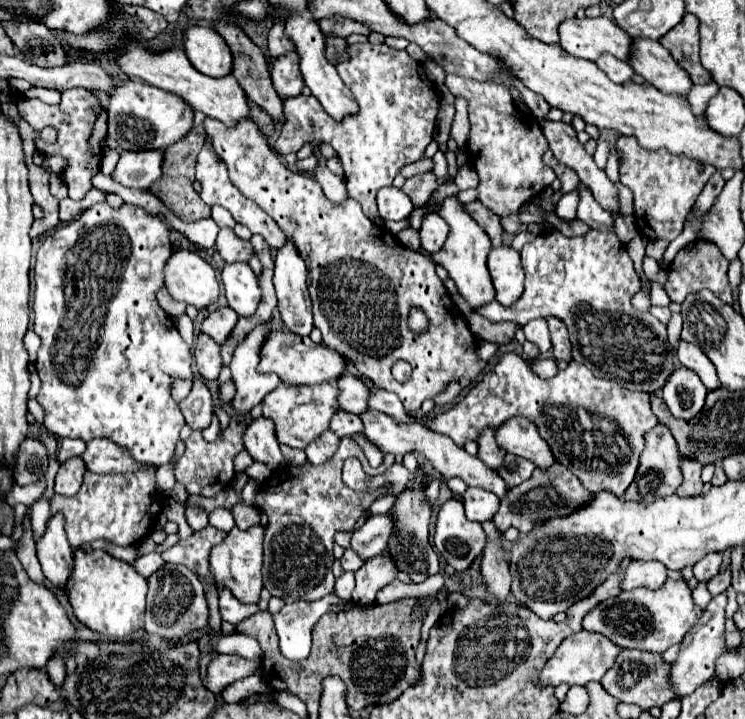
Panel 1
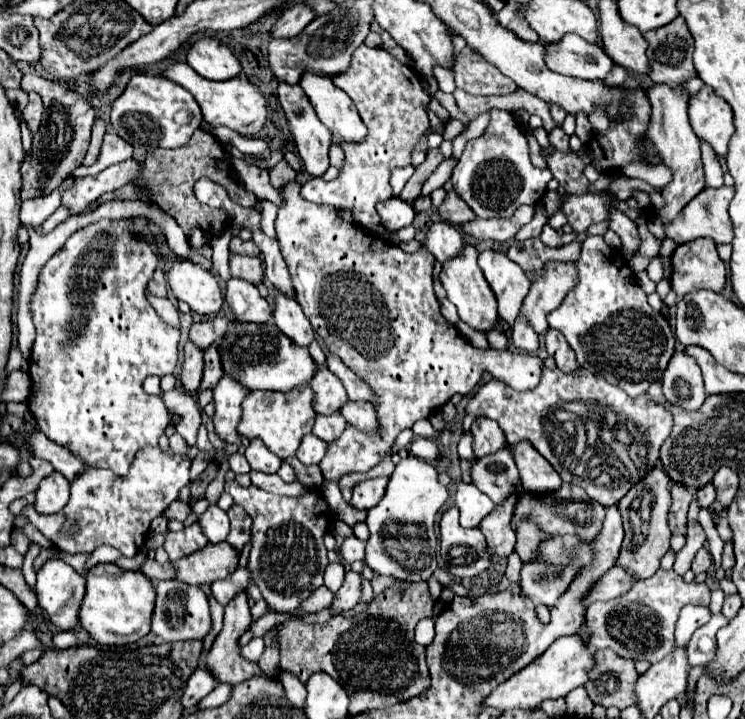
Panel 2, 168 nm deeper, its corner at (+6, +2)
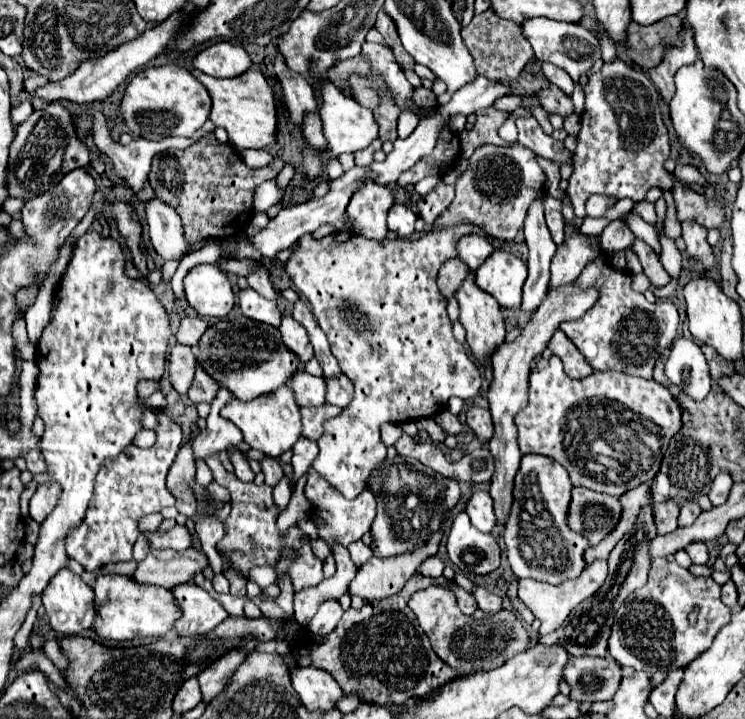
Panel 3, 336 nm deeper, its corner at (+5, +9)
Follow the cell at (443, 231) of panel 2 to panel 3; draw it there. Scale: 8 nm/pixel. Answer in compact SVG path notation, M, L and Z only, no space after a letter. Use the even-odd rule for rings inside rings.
M462 235L456 243L456 253L462 263L466 263L472 271L480 267L480 263L494 251L490 241L484 235Z

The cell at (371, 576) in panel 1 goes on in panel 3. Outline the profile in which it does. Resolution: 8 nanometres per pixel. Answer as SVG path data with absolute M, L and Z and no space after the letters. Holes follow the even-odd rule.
M328 599L328 601L320 603L318 613L308 623L308 629L316 635L328 635L328 631L334 631L342 613L344 613L344 609L342 609L340 601L338 599Z

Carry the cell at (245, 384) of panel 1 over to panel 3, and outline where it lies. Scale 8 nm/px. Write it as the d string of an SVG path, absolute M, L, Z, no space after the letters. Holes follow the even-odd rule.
M220 387L216 399L212 401L212 411L206 419L206 429L202 429L200 435L196 437L196 441L192 443L196 459L206 459L210 453L242 445L242 441L244 441L242 431L236 425L232 425L232 421L228 421L220 415L220 409L230 399L232 399L232 393L226 387Z

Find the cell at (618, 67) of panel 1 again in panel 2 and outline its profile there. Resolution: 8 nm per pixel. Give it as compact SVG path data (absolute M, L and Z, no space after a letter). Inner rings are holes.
M565 34L559 42L545 44L545 64L553 72L581 80L601 80L613 68L611 58L601 46L577 34Z

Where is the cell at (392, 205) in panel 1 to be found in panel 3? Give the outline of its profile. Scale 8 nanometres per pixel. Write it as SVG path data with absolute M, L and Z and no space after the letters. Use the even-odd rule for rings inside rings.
M394 203L388 211L388 229L398 233L400 239L410 237L414 233L414 223L416 223L416 213L408 209L404 203Z

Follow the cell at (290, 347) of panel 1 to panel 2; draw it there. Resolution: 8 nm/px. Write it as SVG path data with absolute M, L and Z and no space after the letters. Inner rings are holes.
M231 322L219 344L219 354L221 354L225 374L237 378L237 382L247 390L287 392L295 386L307 384L317 370L307 348L295 346L295 342L283 336L273 324ZM267 340L277 340L277 344L271 346L267 344Z

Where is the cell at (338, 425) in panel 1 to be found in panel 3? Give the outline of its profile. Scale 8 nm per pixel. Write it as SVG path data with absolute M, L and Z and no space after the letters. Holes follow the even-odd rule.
M326 403L324 407L302 407L302 435L308 439L320 439L322 435L322 423L330 417L340 415L340 407L334 407Z

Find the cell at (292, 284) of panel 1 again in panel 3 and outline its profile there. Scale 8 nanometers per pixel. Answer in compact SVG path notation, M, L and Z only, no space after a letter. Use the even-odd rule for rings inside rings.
M290 313L282 315L282 323L278 329L282 333L284 345L290 351L294 351L302 363L306 363L312 357L312 345L308 339L308 331Z

